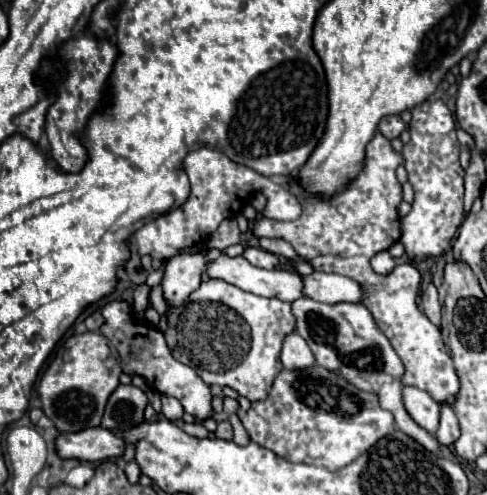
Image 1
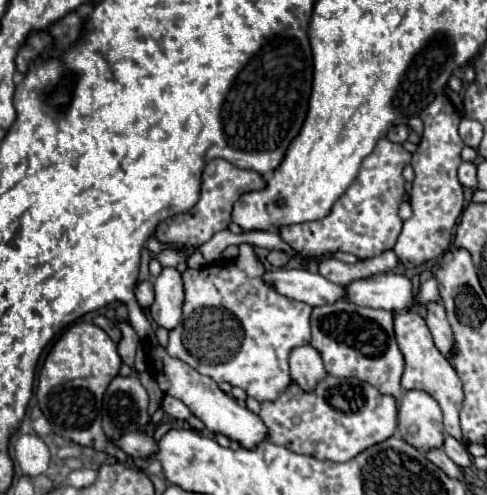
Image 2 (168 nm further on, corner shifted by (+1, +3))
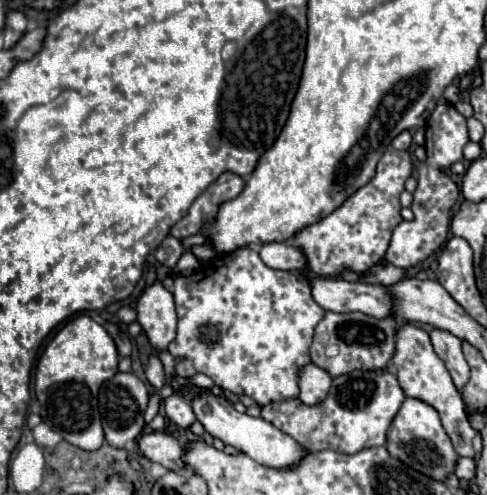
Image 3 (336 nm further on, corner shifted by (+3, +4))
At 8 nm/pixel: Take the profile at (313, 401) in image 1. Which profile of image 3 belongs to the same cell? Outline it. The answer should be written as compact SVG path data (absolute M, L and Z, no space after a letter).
M384 368L380 374L374 370L354 370L352 374L344 374L332 380L332 388L320 406L306 406L298 398L286 400L286 402L272 402L262 408L262 418L274 424L276 428L280 428L282 432L290 434L296 442L306 446L308 452L320 452L320 450L330 448L342 454L356 454L364 448L386 444L386 430L392 418L396 416L396 412L400 410L404 398L406 396L398 384L398 378L388 368Z

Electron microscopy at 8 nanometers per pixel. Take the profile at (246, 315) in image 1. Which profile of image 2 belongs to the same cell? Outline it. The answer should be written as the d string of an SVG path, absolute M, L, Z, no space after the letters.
M242 245L244 249L244 267L236 261L218 261L212 265L206 265L199 269L188 268L182 273L185 290L183 304L183 320L174 331L170 331L168 341L168 355L182 359L190 367L194 367L198 373L212 377L216 383L228 381L234 387L244 389L250 397L254 397L258 403L262 401L274 401L288 385L290 385L290 373L288 373L288 353L296 345L304 345L310 341L310 311L312 307L306 303L292 301L284 295L278 295L274 289L264 285L262 271L264 265L258 261L256 253L250 245Z

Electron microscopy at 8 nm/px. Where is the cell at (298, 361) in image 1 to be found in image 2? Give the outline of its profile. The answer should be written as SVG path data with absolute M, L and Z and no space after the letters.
M300 345L290 351L290 377L304 391L312 391L320 379L324 379L326 371L322 365L322 357L314 347Z

